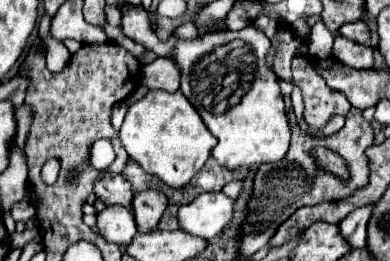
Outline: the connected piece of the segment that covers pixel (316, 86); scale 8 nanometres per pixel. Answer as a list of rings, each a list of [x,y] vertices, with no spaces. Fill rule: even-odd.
[[[307,55],[293,59],[293,81],[303,91],[303,119],[311,129],[323,129],[333,115],[347,115],[351,105],[343,93],[327,87],[315,71],[315,63]]]

